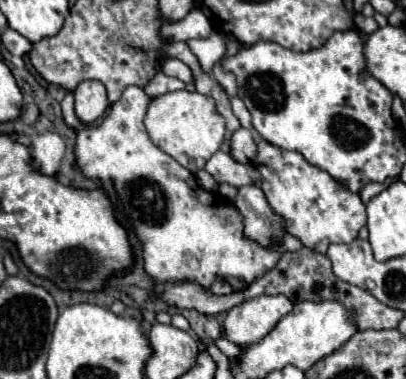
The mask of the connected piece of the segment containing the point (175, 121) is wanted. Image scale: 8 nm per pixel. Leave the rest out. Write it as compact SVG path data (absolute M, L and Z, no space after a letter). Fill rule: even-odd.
M177 90L151 98L145 114L145 128L157 148L173 156L181 166L189 168L195 174L205 166L209 156L221 150L225 136L225 118L215 110L215 100L211 96Z

